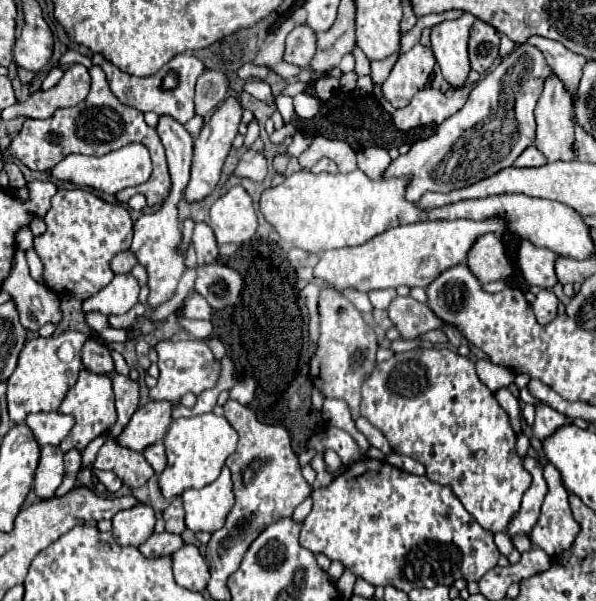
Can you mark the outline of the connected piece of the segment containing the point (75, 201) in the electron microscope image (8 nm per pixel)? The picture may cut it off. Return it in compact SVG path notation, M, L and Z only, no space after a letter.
M59 190L45 214L47 230L33 238L35 252L43 262L43 280L59 294L85 300L113 280L111 258L129 248L133 220L125 206L109 204L89 190Z

